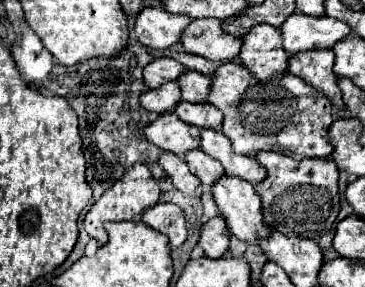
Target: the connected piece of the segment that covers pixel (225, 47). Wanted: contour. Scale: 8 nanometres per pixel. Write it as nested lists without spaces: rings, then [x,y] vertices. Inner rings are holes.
[[[207,17],[207,19],[193,19],[189,23],[189,29],[181,33],[181,45],[187,53],[225,63],[239,55],[241,39],[225,33],[221,29],[221,21]]]

